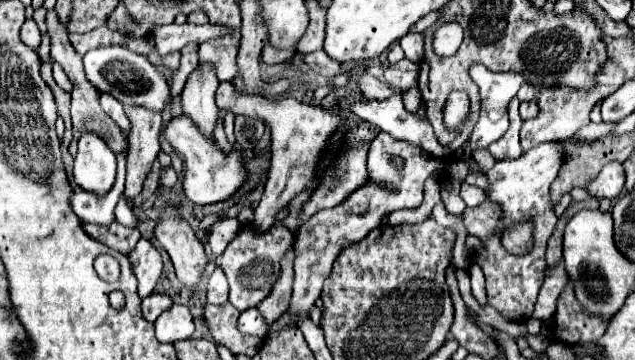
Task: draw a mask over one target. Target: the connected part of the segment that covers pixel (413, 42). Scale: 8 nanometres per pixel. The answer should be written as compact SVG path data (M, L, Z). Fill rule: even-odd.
M406 34L404 38L400 38L400 46L406 52L406 58L412 62L420 62L418 58L418 50L422 50L422 34Z

